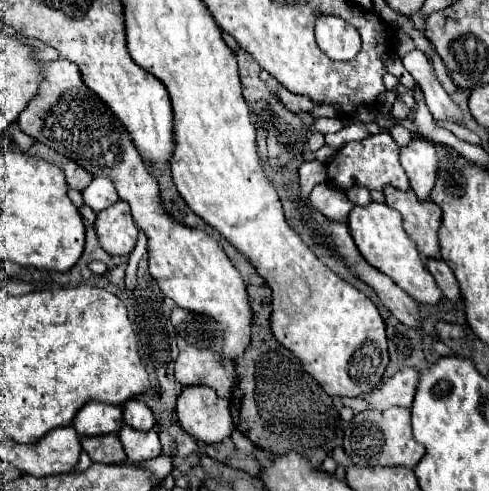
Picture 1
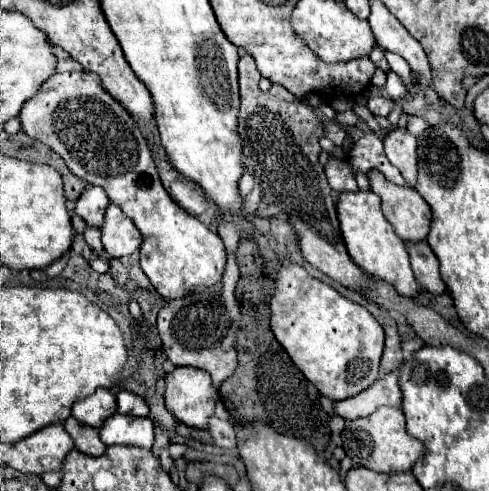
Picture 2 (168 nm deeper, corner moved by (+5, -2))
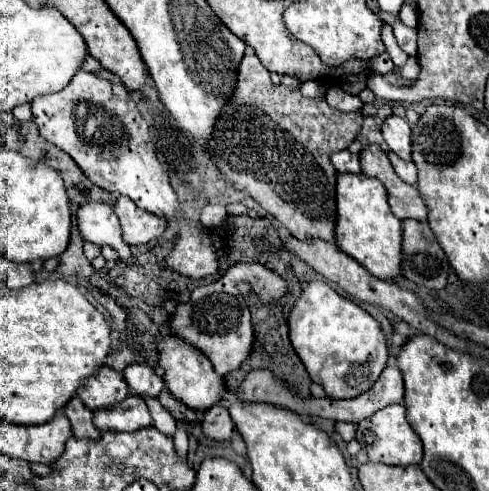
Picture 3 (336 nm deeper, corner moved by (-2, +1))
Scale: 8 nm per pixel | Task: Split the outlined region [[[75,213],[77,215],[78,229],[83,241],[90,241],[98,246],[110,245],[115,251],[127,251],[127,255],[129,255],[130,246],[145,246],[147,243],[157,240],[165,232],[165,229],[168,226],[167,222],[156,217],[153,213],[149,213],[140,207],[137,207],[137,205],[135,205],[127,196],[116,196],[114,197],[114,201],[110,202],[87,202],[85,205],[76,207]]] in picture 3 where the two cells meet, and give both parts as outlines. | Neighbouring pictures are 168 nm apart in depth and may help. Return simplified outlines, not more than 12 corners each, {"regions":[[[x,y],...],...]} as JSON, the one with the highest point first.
{"regions":[[[127,196],[114,197],[122,239],[145,246],[168,226]],[[114,201],[75,209],[83,241],[129,248],[122,239]]]}

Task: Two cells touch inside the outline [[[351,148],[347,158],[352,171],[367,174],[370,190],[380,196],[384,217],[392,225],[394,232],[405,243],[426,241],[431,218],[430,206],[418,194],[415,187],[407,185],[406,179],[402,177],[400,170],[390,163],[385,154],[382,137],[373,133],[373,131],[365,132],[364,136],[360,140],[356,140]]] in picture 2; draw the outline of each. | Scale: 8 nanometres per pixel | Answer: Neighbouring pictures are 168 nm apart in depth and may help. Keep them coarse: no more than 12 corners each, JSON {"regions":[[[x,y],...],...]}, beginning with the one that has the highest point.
{"regions":[[[365,132],[347,158],[353,172],[377,169],[393,184],[407,185],[388,160],[382,137]],[[367,172],[384,217],[405,243],[428,237],[431,210],[415,187]]]}

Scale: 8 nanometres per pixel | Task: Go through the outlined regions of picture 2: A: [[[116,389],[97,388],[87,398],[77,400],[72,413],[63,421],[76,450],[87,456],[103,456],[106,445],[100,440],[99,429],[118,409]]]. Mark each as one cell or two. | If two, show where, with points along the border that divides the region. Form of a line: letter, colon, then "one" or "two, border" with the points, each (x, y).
A: two, border (71, 416), (73, 415), (82, 423), (92, 425), (98, 429)

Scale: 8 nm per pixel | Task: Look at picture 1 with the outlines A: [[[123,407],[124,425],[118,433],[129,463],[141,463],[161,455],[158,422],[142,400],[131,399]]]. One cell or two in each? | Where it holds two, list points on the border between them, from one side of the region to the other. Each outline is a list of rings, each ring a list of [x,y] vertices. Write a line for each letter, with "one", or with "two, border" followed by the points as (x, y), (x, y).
A: two, border (124, 425), (141, 430), (157, 428)

